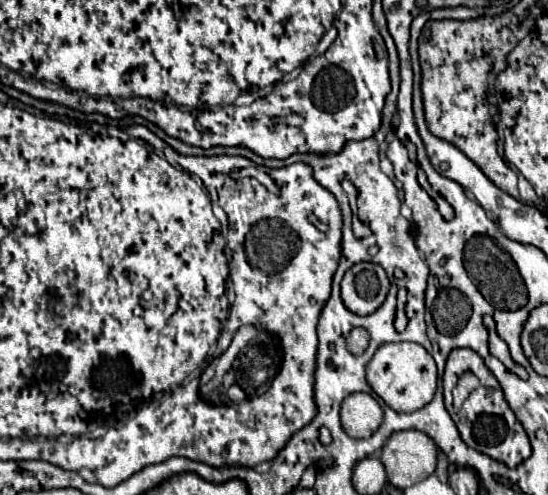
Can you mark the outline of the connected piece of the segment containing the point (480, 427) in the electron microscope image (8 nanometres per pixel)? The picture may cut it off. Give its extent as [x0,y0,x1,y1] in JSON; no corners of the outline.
[443,349,531,469]

